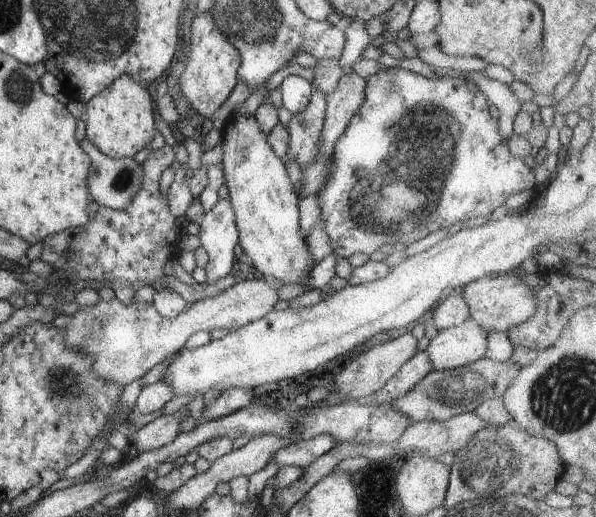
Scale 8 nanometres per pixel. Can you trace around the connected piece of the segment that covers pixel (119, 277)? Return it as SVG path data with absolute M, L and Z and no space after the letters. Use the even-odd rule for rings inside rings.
M166 144L162 149L150 153L142 164L142 189L126 209L116 211L92 201L87 208L88 223L84 227L70 227L46 237L39 259L48 263L52 271L90 271L90 275L82 279L99 288L108 285L112 290L130 287L137 291L140 287L151 286L154 281L158 281L164 276L164 266L168 260L176 260L180 251L178 243L181 238L176 235L177 218L170 213L168 197L160 191L159 183L164 169L168 169L177 159L175 150L175 147ZM82 249L92 249L92 253L86 255L84 251L82 257ZM90 261L98 263L98 267L86 267Z

